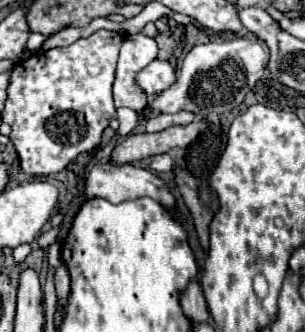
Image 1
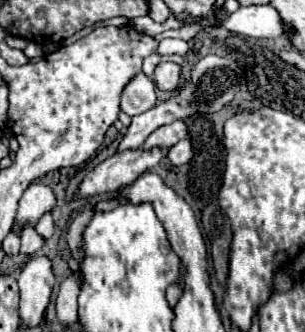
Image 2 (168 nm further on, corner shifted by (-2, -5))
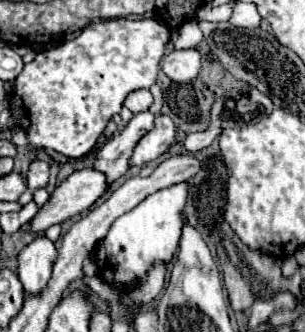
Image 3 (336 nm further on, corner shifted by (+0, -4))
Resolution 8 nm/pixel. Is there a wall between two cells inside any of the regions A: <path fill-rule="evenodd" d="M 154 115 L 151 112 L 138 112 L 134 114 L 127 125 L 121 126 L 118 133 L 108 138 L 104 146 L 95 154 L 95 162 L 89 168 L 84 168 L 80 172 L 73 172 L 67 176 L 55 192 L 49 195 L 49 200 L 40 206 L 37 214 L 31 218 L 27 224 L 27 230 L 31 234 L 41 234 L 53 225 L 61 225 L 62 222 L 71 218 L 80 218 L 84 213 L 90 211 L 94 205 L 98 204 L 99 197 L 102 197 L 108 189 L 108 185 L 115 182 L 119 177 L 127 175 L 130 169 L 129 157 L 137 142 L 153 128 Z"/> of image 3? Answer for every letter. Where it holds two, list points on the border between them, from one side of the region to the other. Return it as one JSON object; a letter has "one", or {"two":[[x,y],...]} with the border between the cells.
{"A":{"two":[[90,167],[104,176],[107,185]]}}

